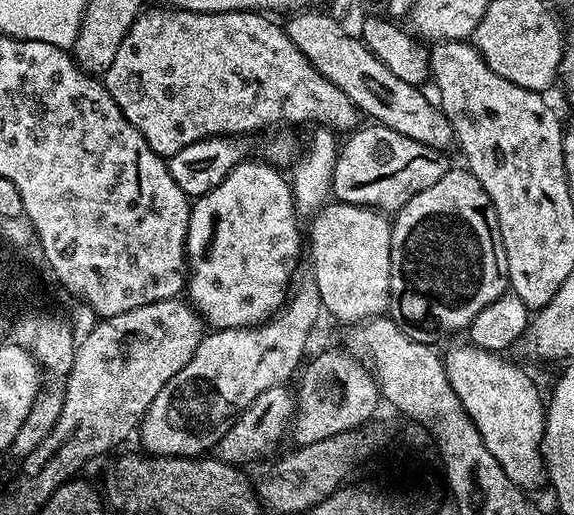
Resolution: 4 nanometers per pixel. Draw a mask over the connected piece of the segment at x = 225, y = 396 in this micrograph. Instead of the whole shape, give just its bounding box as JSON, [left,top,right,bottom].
[139,270,322,458]

